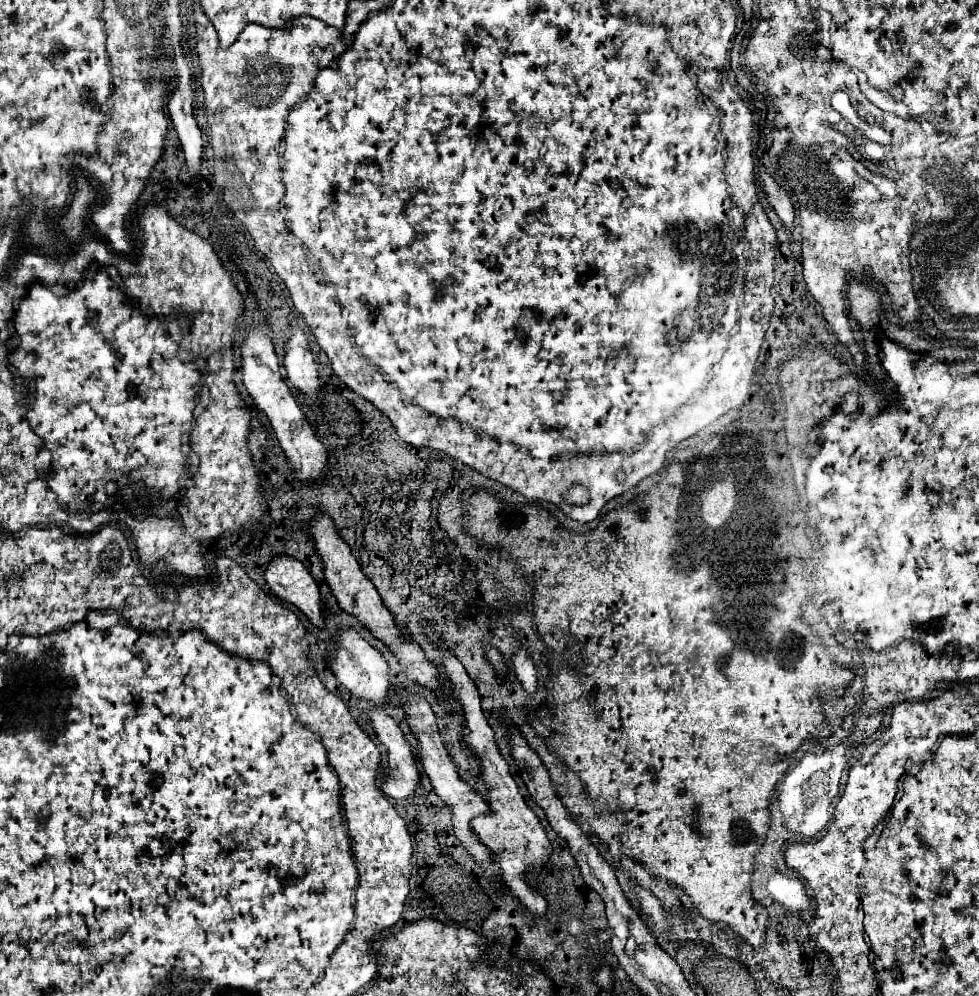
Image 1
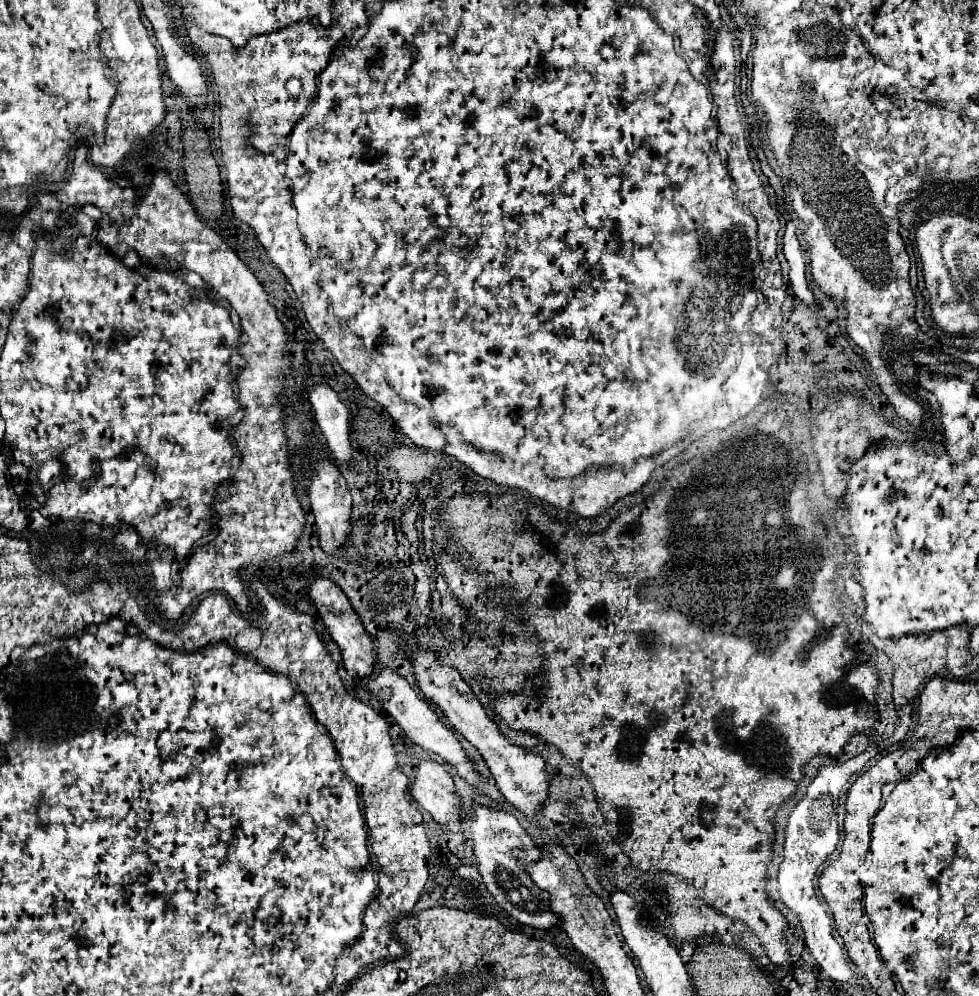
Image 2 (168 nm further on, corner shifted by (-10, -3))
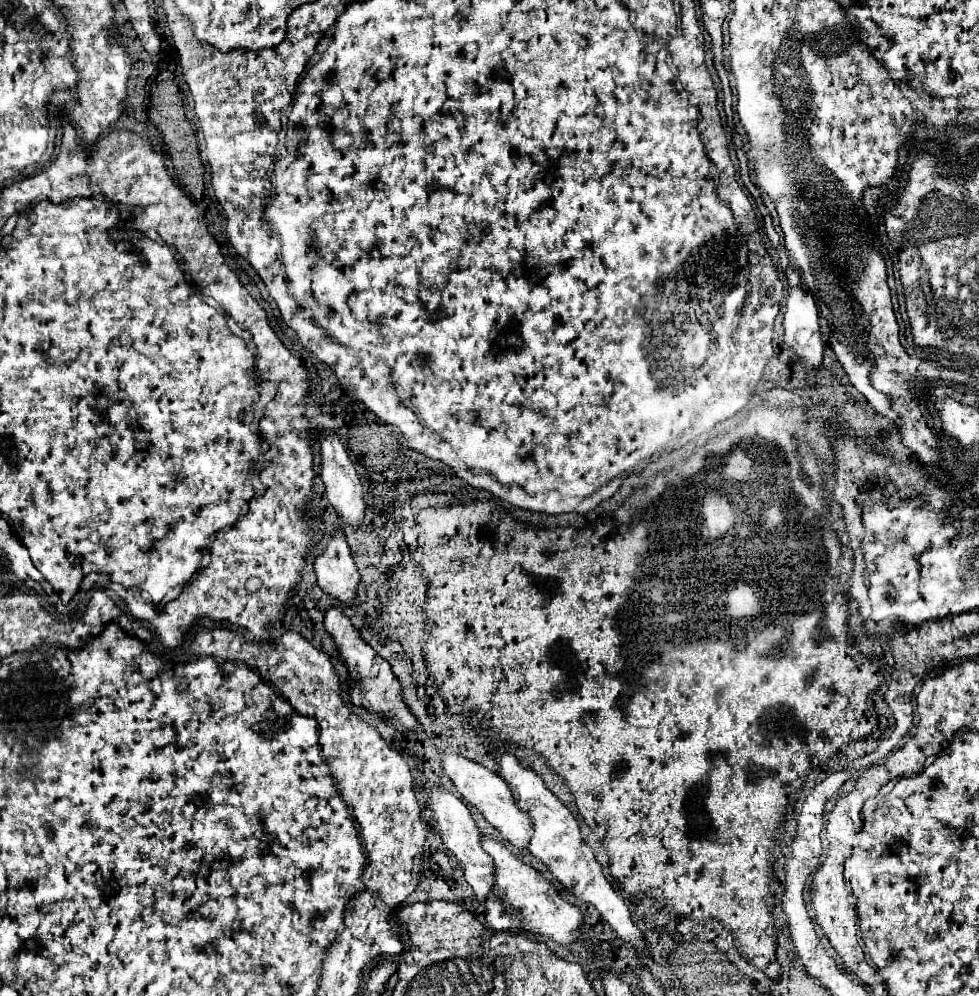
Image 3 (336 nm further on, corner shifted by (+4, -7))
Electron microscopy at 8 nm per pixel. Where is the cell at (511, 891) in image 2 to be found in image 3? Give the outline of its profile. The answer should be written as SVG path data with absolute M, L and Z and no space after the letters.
M482 836L482 850L494 860L494 888L482 902L486 922L492 930L526 930L532 934L542 934L558 944L570 944L580 938L582 912L580 908L568 904L560 890L554 888L536 868L522 862L508 846L498 842L494 836Z

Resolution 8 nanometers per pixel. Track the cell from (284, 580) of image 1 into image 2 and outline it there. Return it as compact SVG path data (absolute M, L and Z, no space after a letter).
M316 578L308 590L312 602L316 604L324 626L328 628L328 632L332 634L334 642L338 644L338 648L342 650L342 658L344 658L344 668L350 676L354 678L368 678L374 670L374 664L378 660L378 652L376 652L376 644L372 640L372 636L364 630L358 614L354 612L354 608L350 606L350 600L346 598L346 594L328 578Z

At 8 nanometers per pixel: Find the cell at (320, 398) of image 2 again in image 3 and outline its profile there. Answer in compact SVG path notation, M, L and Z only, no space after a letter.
M324 432L320 436L320 456L322 456L322 480L326 486L326 494L328 494L328 502L336 508L340 520L352 528L360 526L362 516L364 516L364 500L362 500L362 484L360 478L356 474L356 468L352 464L352 460L348 458L348 452L340 440L340 436L336 432Z

